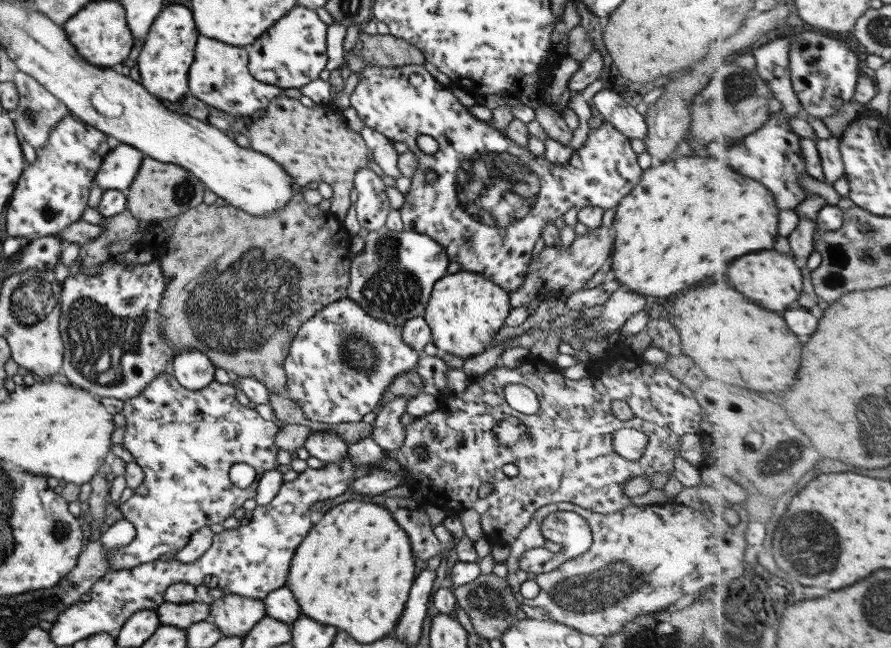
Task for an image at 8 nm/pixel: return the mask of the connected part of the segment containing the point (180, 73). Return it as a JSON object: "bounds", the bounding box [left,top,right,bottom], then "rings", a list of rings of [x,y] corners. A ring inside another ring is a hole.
{"bounds":[136,3,198,106],"rings":[[[170,3],[157,14],[149,32],[140,45],[140,51],[136,64],[139,72],[139,84],[155,98],[173,106],[177,98],[185,96],[188,90],[187,71],[193,62],[198,32],[195,30],[191,9],[179,3]],[[169,100],[169,102],[167,102]]]}

